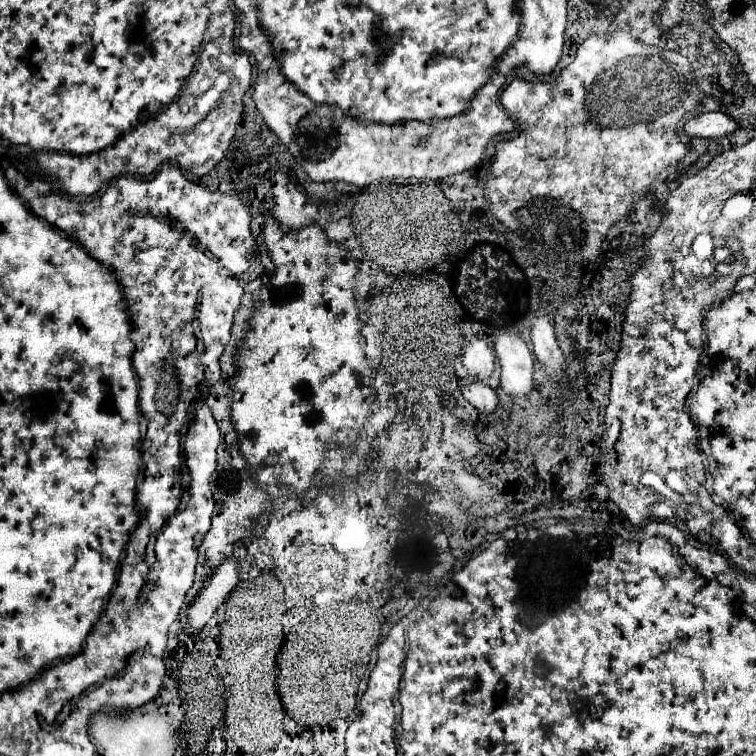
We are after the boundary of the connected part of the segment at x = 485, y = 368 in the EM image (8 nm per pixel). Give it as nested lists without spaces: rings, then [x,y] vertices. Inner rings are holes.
[[[481,338],[471,340],[463,354],[463,366],[475,380],[487,380],[495,370],[493,348]]]

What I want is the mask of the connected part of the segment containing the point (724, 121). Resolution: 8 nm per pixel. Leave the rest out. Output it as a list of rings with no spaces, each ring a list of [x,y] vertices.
[[[707,112],[701,116],[691,118],[685,124],[687,134],[691,136],[701,136],[701,138],[719,138],[719,136],[729,136],[739,128],[739,124],[723,114],[723,112]]]

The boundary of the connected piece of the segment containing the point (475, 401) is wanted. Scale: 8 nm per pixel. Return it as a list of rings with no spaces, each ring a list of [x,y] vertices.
[[[475,380],[463,386],[463,396],[467,398],[467,402],[471,406],[475,406],[479,412],[485,412],[485,414],[495,412],[497,404],[499,404],[495,390],[491,390],[487,384],[475,382]]]

